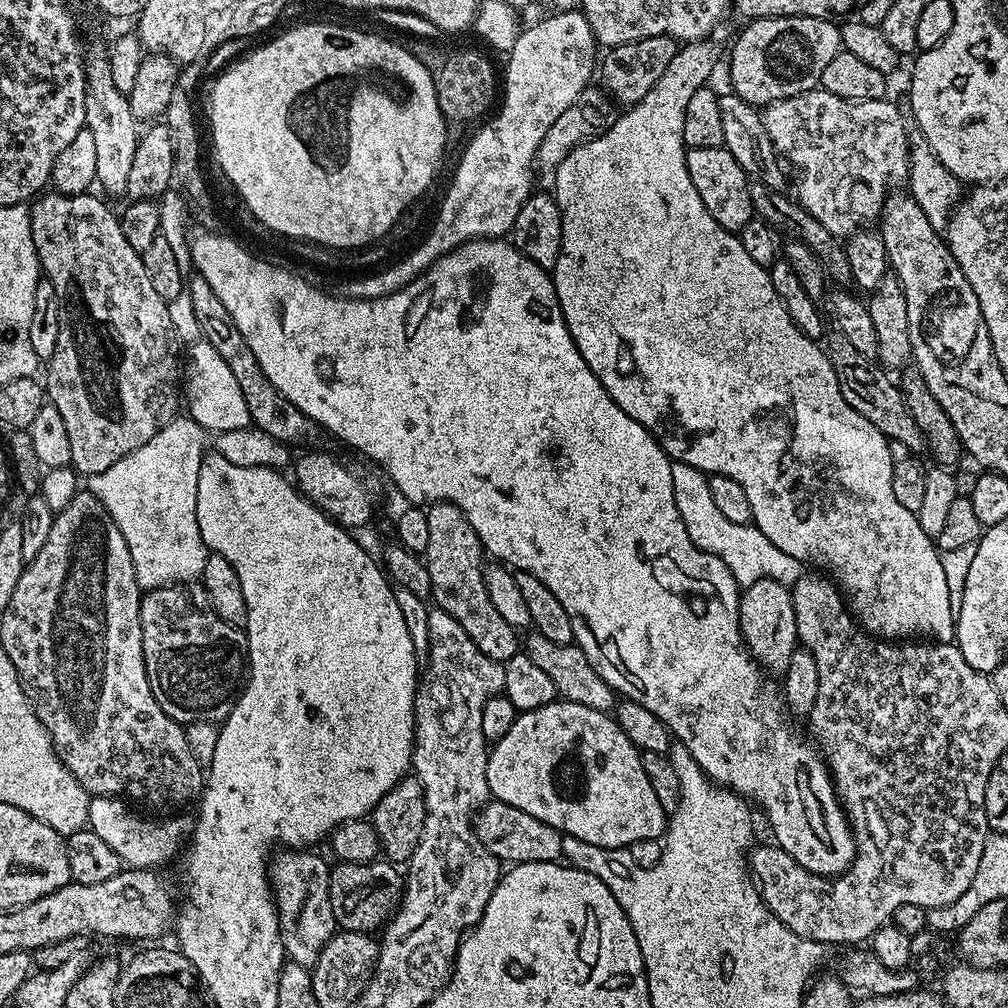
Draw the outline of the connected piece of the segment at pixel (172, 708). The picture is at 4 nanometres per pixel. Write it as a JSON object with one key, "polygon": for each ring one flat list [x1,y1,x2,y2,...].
{"polygon":[[181,582,166,588,153,588,145,591,140,598,140,621,142,622,142,654,144,655,144,665,146,666,148,681,152,687,154,698,158,702,158,706,162,706,164,713,171,720,177,720,181,726,193,724,194,722,202,722,203,720,223,722,230,714,230,710,234,710,236,699,240,697,240,693,246,683,246,673,248,670,247,635,241,629,222,622,222,618,218,618,218,614,214,614,214,610,208,604,208,595,203,583,200,582]]}

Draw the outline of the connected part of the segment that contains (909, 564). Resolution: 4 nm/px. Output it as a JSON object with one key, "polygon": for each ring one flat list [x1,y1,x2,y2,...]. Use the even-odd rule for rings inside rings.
{"polygon":[[705,38,677,47,670,66,666,66,666,74,658,78,655,86,637,104,621,111,624,113,617,115,600,136,585,140,570,150,570,154,566,154,566,158,562,158,556,167,554,195,562,218,562,246,550,275,556,284,564,321,582,358,586,358,586,366,594,370,598,382,602,382,610,398,614,398,614,402,618,402,618,406,622,406,622,410,626,410,634,422,646,426,668,459,677,464,694,466,708,476,725,476,738,482,738,486,746,490,756,527,766,534,766,538,770,538,770,542,774,542,774,546,778,546,778,550,782,550,782,554,790,554,790,558,804,566,813,564,816,567,813,569,831,577,851,615,868,635,889,642,923,638,937,644,951,644,956,635,956,621,950,610,950,593,945,571,942,570,941,553,933,537,922,530,916,513,906,510,906,506,900,505,898,498,894,498,894,486,890,486,893,460,889,439,846,402,827,351,821,345,819,348,813,337,804,335,798,326,794,326,790,314,786,314,786,306,778,290,774,290,769,269,758,265,746,254,737,233,727,232,721,224,714,222,714,214,706,210,706,202,702,202,694,182,690,182,690,170,686,170,684,157,686,106,696,91,709,83,708,75,716,68,716,48,712,42]]}

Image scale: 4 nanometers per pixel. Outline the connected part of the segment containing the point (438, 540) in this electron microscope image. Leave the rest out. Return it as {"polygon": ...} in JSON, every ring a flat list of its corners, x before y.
{"polygon":[[441,502,431,505,427,514,430,543,422,553,422,559,428,566,431,599,435,607,450,614,450,618,454,618,454,622,458,622,458,626,462,626,462,630,470,634,474,646,478,646,478,650,482,650,482,654,486,654,491,660,503,662,517,655,522,640,521,637,516,637,519,636,517,629,508,625,490,602,484,581,485,569,482,567,486,553,480,546,478,534,474,534,474,526,470,526,466,514,453,504]]}

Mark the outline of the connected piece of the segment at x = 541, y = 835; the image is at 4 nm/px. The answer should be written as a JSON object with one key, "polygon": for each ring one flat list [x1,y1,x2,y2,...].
{"polygon":[[495,798,489,799,474,819,475,832,482,846,490,850,497,860,509,865,526,862,556,862,563,857,562,842,564,836,554,826,534,818,534,814,526,814,526,810,518,810,518,806,510,806]]}

